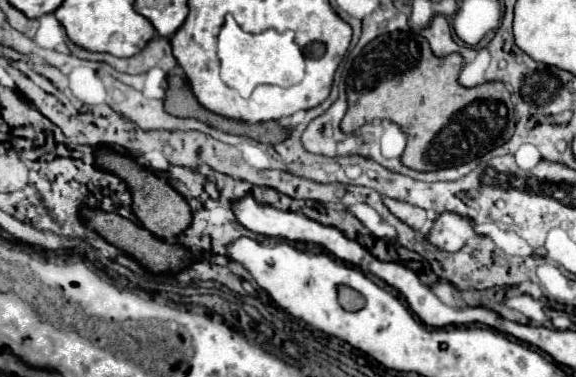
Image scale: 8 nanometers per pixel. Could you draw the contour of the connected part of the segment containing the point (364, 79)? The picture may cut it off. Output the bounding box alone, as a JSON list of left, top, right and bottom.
[340,30,516,172]

